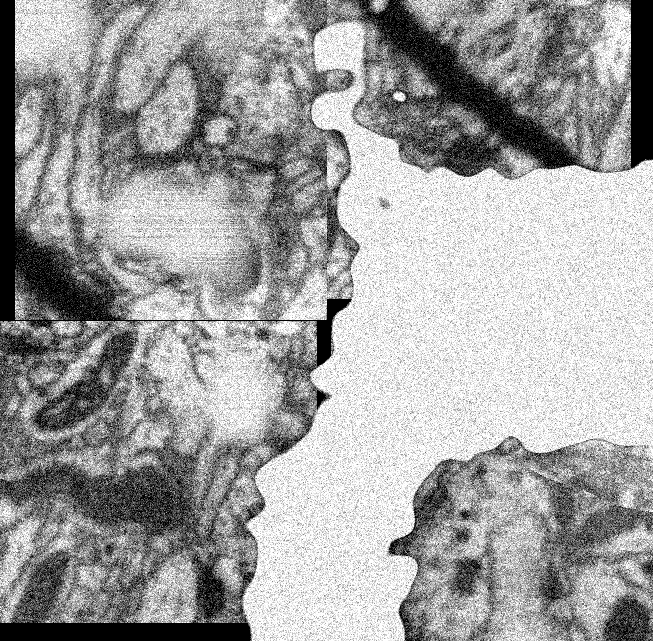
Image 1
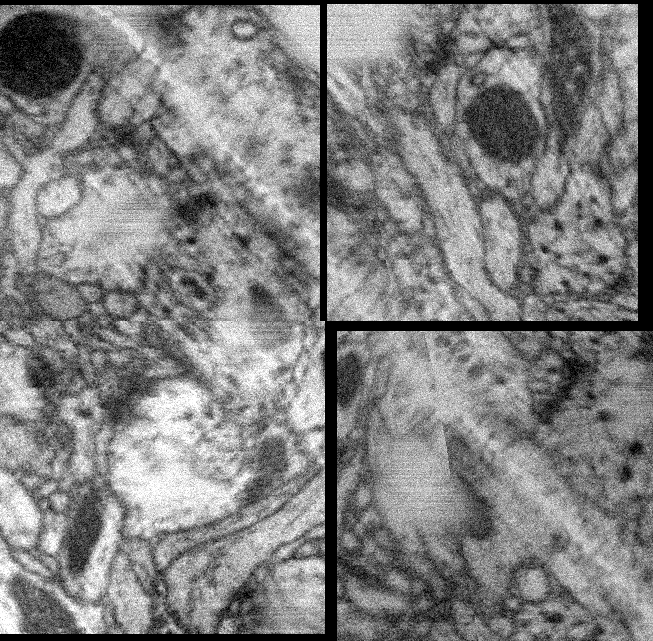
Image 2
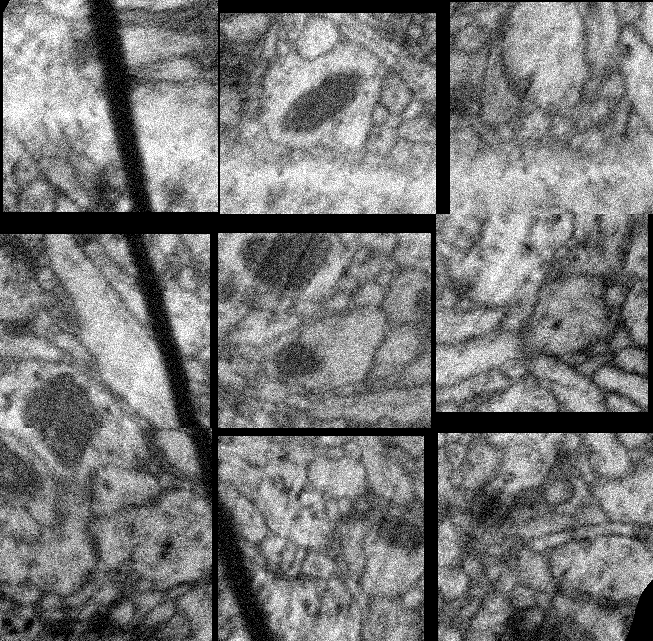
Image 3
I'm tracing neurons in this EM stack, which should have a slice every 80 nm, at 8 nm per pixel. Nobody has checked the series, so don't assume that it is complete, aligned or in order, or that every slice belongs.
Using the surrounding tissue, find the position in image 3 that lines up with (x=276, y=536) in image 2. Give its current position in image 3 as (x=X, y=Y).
(x=498, y=356)

